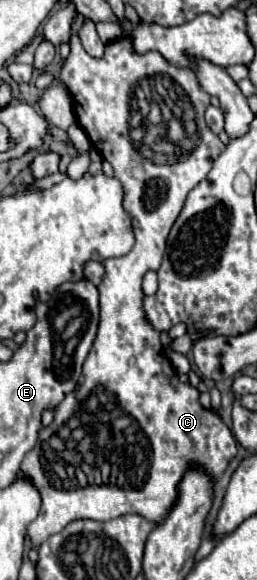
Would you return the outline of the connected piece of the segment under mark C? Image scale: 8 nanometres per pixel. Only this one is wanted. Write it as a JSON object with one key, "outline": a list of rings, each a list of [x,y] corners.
{"outline":[[[78,17],[74,23],[70,55],[60,67],[58,83],[64,85],[74,99],[76,123],[86,131],[90,143],[112,165],[114,177],[124,185],[124,209],[128,209],[128,217],[132,217],[136,241],[130,253],[102,263],[106,271],[98,285],[100,327],[84,361],[82,379],[58,409],[54,409],[52,425],[40,429],[36,445],[28,457],[24,457],[24,465],[20,465],[16,473],[16,479],[28,477],[42,497],[40,513],[28,525],[26,533],[36,549],[50,535],[62,531],[76,519],[108,521],[126,513],[136,513],[152,523],[160,523],[174,505],[178,483],[190,463],[202,463],[212,477],[220,477],[236,455],[236,441],[220,415],[198,403],[200,393],[196,387],[178,381],[158,331],[152,329],[142,307],[144,273],[160,267],[166,237],[184,207],[186,195],[208,175],[216,157],[224,151],[224,143],[204,121],[210,95],[200,89],[192,69],[176,69],[176,65],[168,65],[160,53],[132,53],[132,41],[128,41],[128,37],[106,43],[104,57],[100,59],[88,55],[78,39],[78,25],[82,25],[82,19],[84,17]]]}

